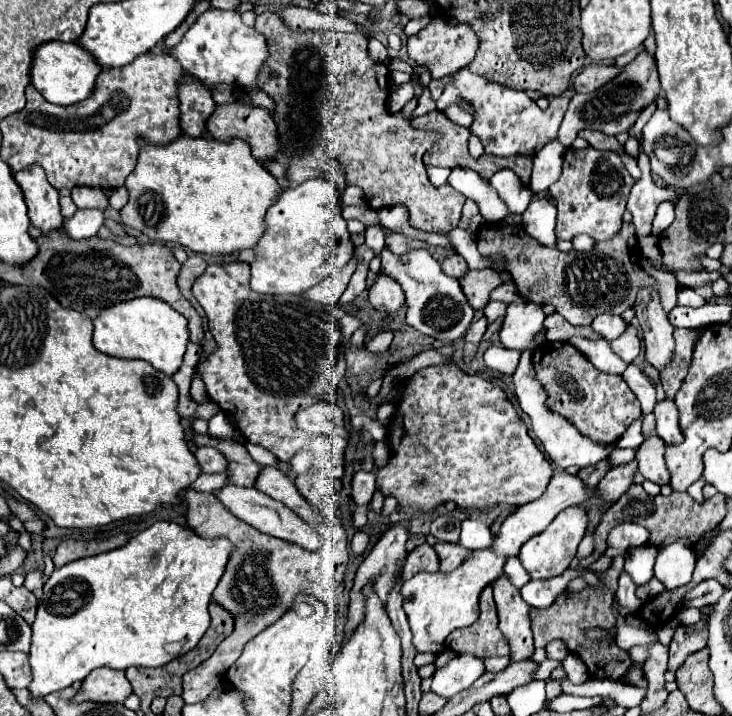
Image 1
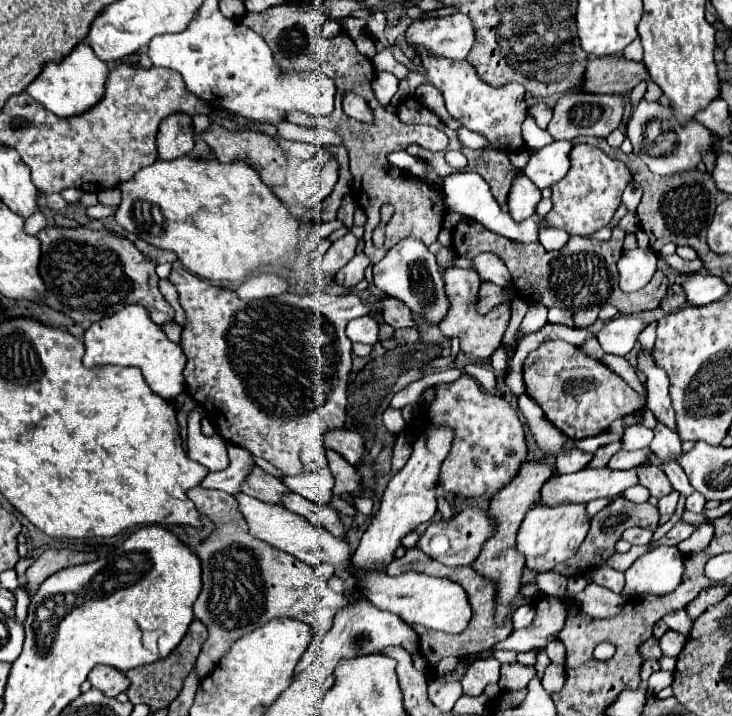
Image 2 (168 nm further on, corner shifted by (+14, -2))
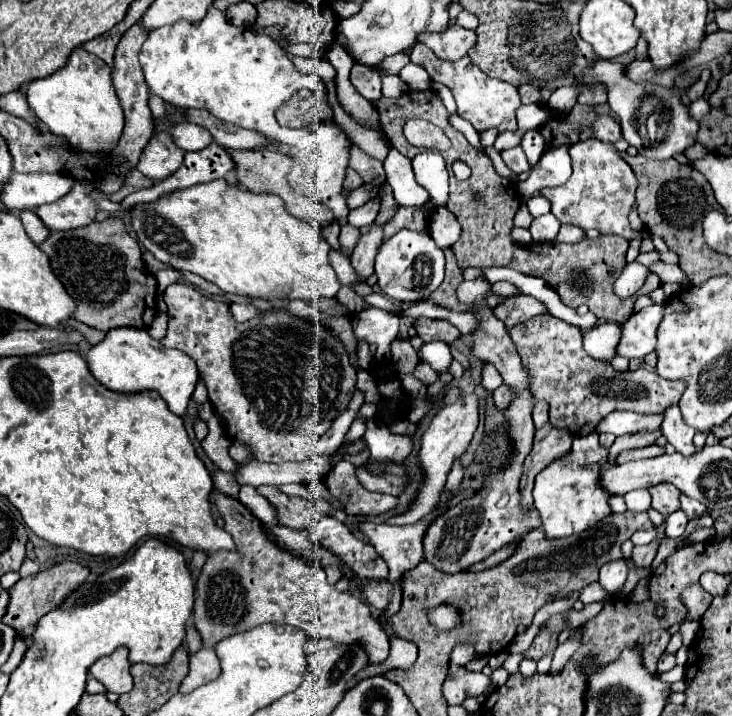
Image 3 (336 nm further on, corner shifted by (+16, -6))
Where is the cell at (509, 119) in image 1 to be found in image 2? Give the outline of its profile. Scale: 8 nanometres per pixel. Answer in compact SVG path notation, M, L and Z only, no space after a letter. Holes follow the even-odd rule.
M416 49L416 53L422 57L422 65L424 65L426 73L424 75L408 73L400 81L398 91L392 97L394 105L398 105L402 99L410 97L418 85L430 83L444 95L446 111L462 127L484 135L488 139L488 147L498 149L498 151L506 149L506 153L518 153L526 147L522 131L520 131L520 125L524 123L526 109L528 109L528 105L524 101L524 87L522 85L508 83L502 87L490 87L476 75L476 69L472 65L468 65L468 61L450 61L450 59L432 57L432 55L426 55L424 49Z

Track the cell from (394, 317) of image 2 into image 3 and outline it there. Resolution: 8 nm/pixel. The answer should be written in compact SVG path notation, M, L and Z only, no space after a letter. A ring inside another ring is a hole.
M420 317L416 323L416 331L418 337L422 337L422 341L446 341L452 343L454 339L460 337L460 331L456 331L456 327L448 321L440 321L440 319L426 319Z

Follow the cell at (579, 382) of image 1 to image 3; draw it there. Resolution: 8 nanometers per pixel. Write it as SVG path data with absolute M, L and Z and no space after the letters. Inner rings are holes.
M538 315L536 319L528 319L524 323L518 323L516 327L510 329L510 337L514 341L514 345L520 351L520 357L524 359L524 365L528 365L528 371L532 375L532 383L530 383L530 391L536 399L548 401L550 403L550 423L554 427L560 429L568 429L572 431L572 435L584 435L588 431L594 431L596 425L612 411L636 411L642 415L650 415L650 413L662 413L666 411L670 405L678 405L686 381L678 379L678 381L668 381L662 379L656 371L648 371L648 369L636 369L636 371L614 371L610 363L592 359L584 347L582 347L582 331L574 325L564 323L562 319L556 319L552 315Z

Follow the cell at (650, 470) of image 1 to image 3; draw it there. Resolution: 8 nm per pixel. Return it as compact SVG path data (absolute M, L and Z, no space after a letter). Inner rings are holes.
M668 483L654 485L650 489L650 495L652 495L652 509L656 509L662 515L670 515L680 509L680 491L676 491L676 487Z

